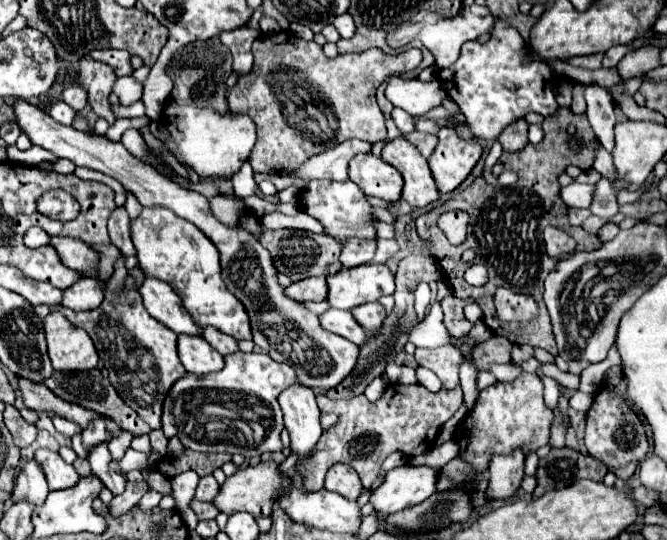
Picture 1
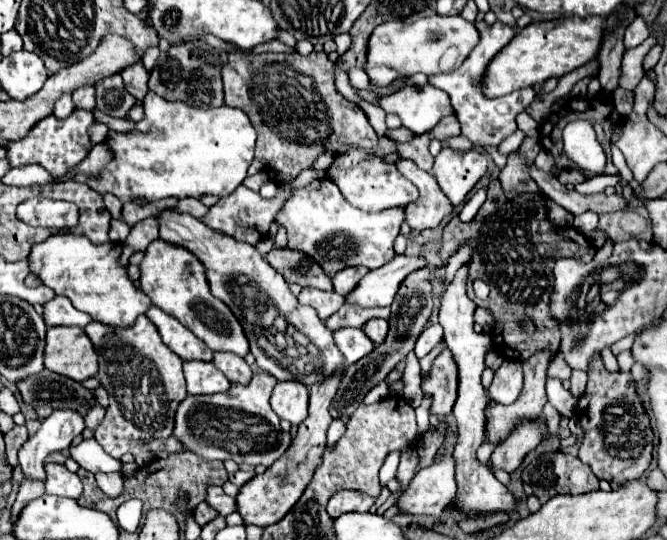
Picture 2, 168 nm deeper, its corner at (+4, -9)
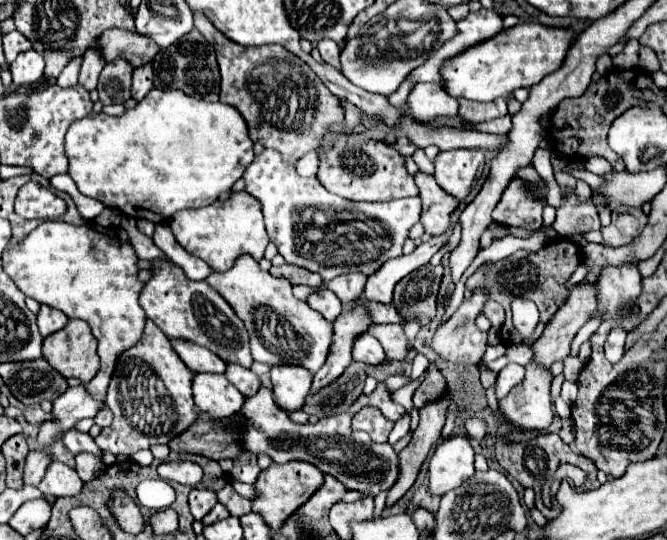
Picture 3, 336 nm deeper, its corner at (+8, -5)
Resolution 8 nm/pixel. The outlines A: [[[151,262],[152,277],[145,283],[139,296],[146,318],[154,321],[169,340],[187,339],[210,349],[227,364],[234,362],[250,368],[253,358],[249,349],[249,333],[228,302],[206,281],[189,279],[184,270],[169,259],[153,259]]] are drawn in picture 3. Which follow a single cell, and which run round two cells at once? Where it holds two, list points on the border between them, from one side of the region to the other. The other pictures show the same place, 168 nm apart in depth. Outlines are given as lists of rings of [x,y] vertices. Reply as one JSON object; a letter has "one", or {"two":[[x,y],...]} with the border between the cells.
{"A":"one"}

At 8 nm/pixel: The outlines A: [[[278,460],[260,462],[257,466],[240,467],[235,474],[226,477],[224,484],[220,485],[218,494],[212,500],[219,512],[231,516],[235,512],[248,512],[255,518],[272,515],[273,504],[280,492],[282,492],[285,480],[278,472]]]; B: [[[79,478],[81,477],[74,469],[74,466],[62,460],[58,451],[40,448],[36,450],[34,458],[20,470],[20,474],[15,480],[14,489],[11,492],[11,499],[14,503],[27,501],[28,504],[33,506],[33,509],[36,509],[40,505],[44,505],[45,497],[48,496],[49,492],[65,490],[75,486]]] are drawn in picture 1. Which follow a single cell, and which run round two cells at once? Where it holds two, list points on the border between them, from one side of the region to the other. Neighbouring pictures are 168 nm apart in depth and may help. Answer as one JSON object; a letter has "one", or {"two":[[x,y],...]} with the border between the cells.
{"A":"one","B":{"two":[[33,458],[41,467],[47,487],[51,490]]}}

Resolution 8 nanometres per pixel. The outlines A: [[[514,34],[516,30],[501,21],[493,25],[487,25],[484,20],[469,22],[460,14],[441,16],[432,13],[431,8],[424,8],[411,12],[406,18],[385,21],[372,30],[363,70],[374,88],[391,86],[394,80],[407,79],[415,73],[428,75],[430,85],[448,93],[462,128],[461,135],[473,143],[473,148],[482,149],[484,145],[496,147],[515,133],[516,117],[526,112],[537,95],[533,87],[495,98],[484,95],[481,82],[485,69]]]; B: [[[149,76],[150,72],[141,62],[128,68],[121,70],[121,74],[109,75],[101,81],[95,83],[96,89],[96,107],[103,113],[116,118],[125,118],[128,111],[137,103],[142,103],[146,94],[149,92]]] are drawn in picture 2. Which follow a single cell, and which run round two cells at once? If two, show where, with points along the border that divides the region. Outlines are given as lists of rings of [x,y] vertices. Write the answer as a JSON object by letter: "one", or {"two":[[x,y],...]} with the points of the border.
{"A":{"two":[[475,22],[478,39],[463,60],[447,72],[428,76]]},"B":{"two":[[121,74],[124,87],[138,102]]}}

